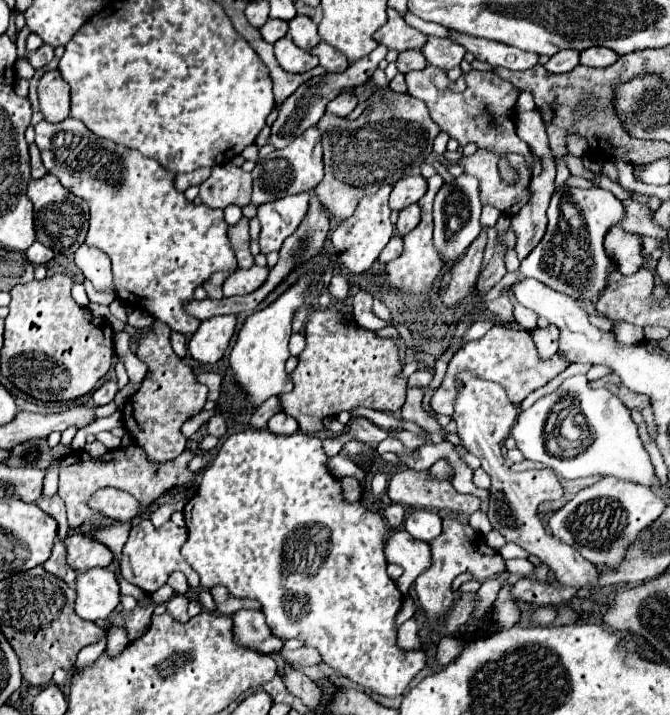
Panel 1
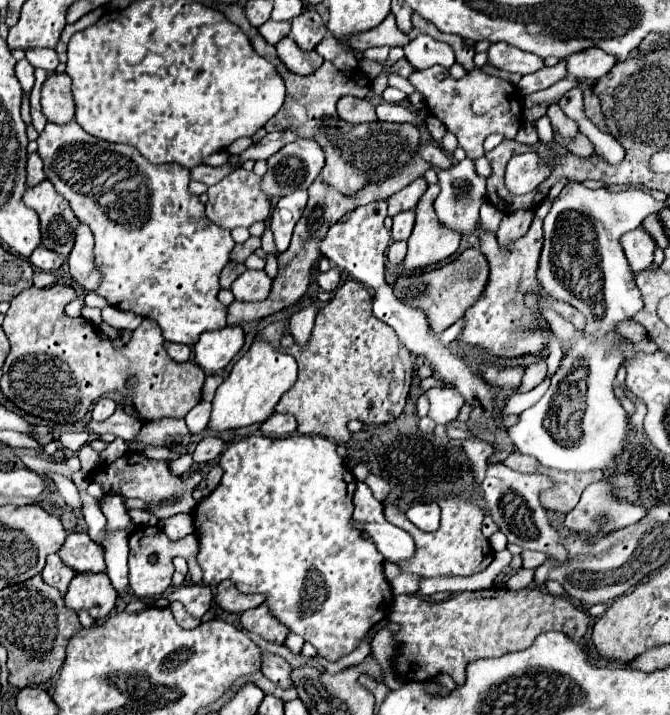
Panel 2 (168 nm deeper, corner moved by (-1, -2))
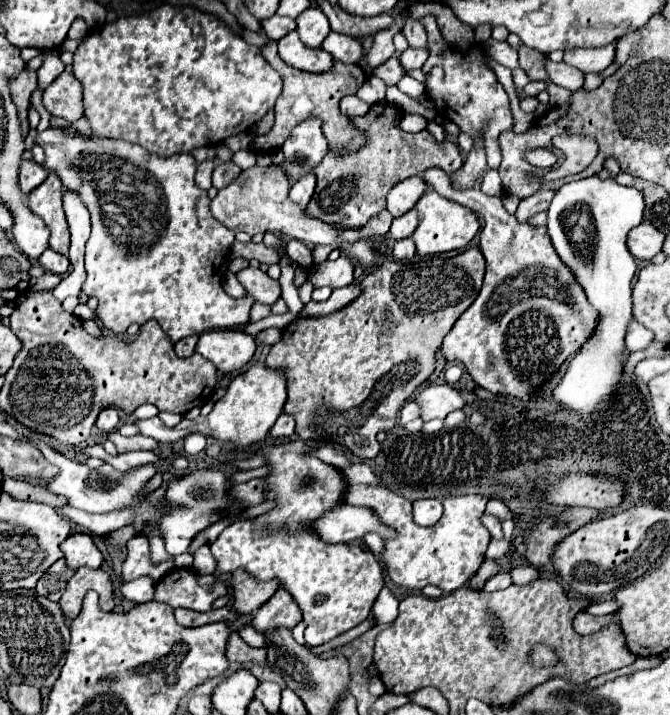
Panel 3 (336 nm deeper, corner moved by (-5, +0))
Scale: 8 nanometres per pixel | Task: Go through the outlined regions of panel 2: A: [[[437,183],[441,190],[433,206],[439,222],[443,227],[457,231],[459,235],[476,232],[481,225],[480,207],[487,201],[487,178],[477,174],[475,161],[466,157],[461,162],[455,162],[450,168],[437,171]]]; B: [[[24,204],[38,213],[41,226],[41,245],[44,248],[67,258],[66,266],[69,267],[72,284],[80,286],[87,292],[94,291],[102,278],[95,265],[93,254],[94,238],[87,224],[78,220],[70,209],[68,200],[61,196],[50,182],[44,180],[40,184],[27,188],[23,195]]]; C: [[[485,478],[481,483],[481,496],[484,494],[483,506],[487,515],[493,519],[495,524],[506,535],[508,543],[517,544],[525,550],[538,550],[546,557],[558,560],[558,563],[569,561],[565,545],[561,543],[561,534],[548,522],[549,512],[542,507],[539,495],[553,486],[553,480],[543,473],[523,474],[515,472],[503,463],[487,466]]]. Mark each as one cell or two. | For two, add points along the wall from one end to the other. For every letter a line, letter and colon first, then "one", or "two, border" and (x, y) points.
A: one
B: two, border (79, 221), (75, 229), (73, 244), (67, 257)
C: one

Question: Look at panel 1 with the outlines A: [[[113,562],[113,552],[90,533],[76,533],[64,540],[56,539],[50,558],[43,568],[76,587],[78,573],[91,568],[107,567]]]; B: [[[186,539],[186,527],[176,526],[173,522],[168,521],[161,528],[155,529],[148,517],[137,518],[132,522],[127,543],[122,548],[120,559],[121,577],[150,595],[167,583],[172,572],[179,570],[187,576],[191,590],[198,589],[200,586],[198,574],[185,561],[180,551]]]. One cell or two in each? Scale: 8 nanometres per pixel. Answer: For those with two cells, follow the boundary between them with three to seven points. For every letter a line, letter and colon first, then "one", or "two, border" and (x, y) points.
A: two, border (64, 541), (66, 562), (77, 573)
B: one

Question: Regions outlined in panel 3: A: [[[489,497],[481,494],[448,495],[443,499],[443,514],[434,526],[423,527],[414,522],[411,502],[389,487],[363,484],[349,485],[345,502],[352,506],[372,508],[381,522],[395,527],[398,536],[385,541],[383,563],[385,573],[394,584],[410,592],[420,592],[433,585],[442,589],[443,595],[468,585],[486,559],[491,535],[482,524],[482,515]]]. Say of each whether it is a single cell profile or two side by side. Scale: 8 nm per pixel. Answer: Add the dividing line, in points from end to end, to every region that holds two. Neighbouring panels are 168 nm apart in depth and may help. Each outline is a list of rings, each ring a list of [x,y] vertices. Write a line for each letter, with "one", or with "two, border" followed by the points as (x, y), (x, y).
A: one

